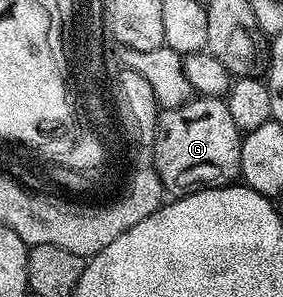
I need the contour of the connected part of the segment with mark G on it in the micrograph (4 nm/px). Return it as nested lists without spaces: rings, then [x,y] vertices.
[[[213,96],[192,98],[180,108],[164,108],[159,113],[159,124],[155,128],[153,167],[163,178],[164,189],[171,194],[190,194],[205,188],[226,188],[240,179],[241,146],[239,127],[233,122],[226,103]]]

